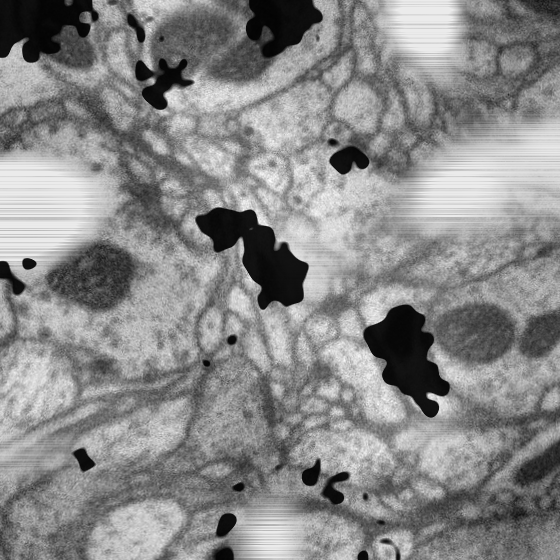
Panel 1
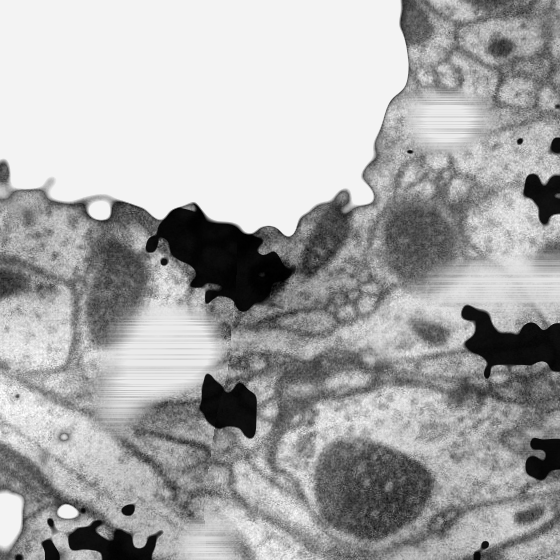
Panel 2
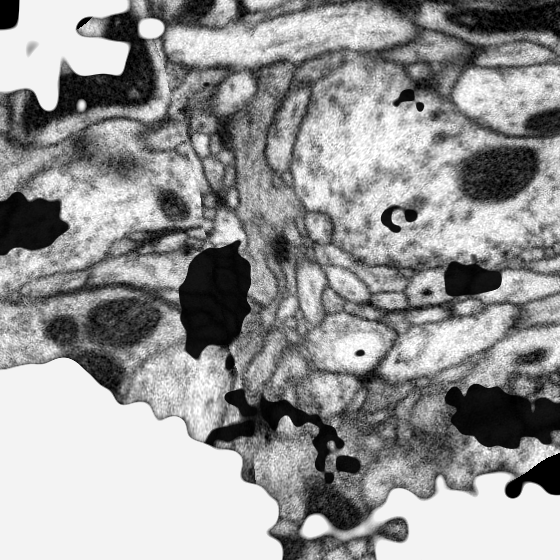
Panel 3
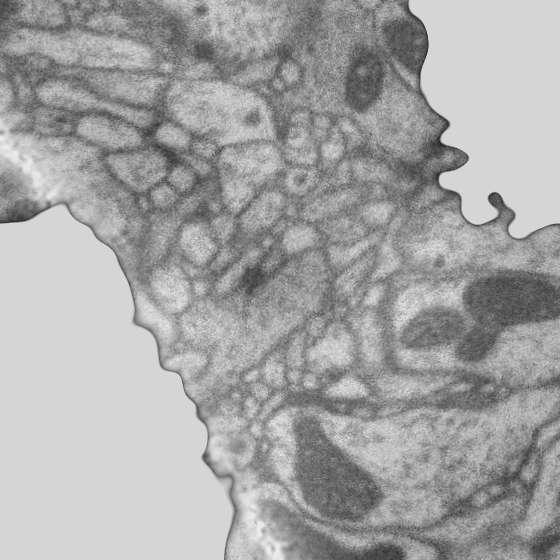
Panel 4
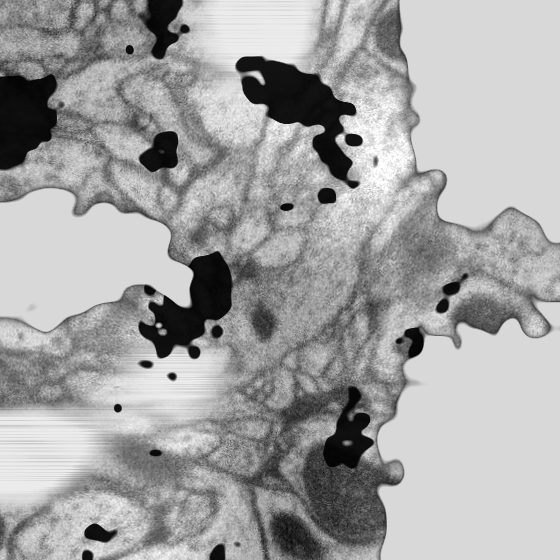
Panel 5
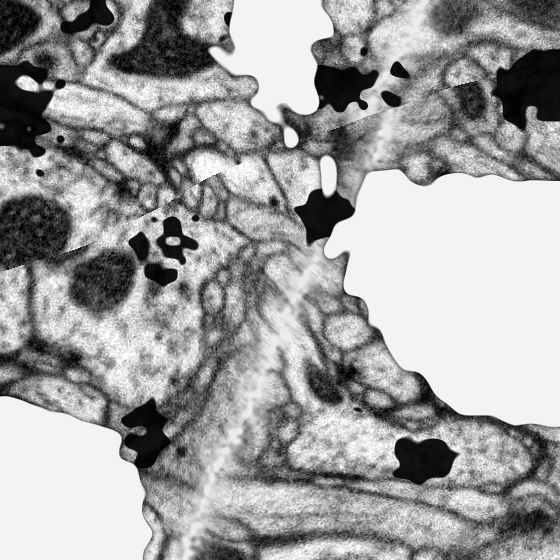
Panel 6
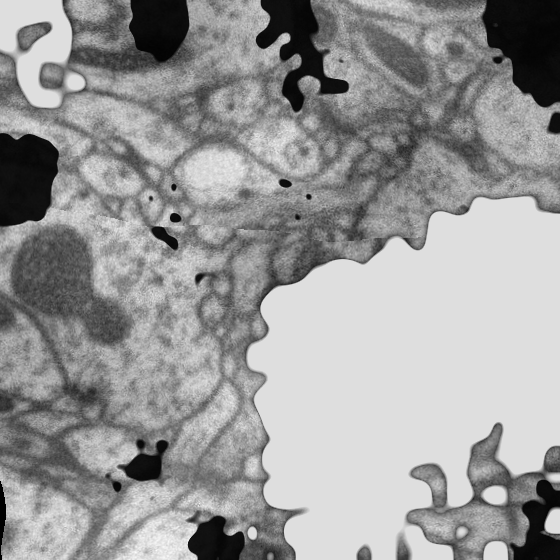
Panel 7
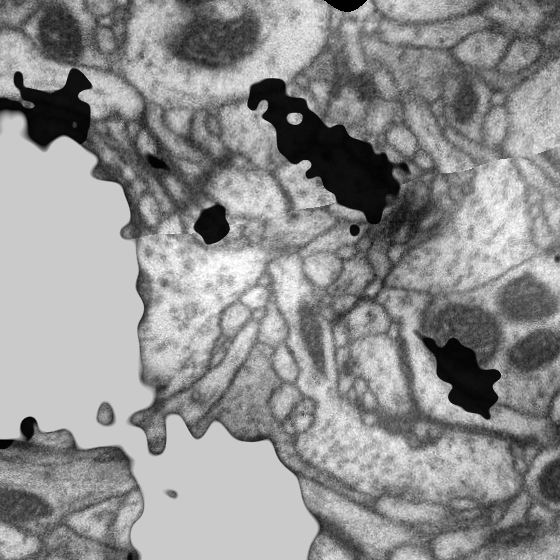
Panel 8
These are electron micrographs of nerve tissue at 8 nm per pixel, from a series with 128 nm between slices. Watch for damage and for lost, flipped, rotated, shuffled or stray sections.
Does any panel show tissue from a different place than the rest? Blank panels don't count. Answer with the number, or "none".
none

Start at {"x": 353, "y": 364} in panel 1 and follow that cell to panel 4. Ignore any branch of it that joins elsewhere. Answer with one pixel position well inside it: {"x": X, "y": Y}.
{"x": 334, "y": 352}

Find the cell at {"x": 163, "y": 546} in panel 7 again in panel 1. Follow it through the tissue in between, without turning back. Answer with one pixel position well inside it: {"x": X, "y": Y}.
{"x": 131, "y": 537}

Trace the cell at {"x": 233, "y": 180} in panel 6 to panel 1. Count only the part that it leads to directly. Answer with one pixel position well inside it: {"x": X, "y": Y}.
{"x": 271, "y": 171}

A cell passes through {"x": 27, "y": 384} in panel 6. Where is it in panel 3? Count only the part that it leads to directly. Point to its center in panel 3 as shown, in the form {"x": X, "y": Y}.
{"x": 364, "y": 25}

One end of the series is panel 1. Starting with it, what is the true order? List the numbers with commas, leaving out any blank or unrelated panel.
1, 8, 6, 7, 3, 4, 5, 2

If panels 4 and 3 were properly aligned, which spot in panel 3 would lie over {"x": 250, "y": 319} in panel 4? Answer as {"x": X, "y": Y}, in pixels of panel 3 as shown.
{"x": 266, "y": 239}

